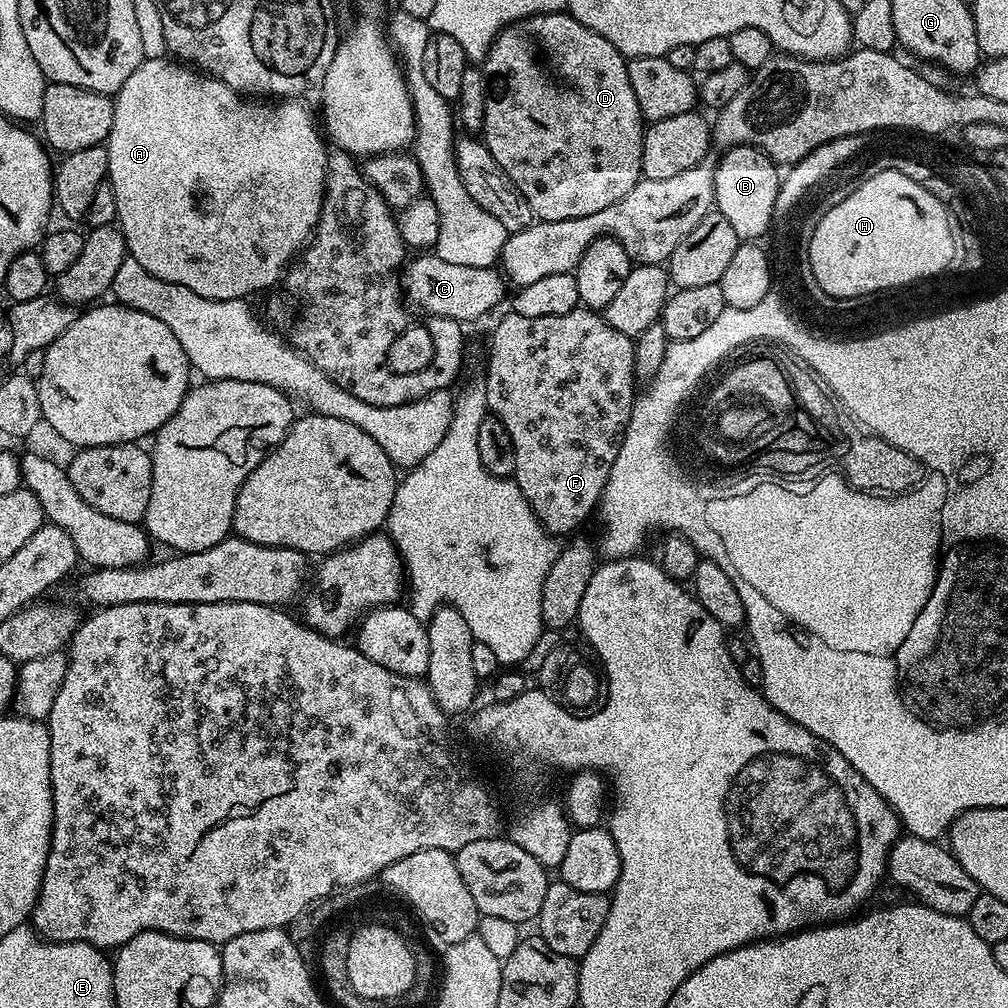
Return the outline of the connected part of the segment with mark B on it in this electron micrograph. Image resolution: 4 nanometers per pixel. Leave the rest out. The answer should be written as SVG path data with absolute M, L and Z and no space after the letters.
M738 144L735 148L727 149L721 156L724 157L715 161L715 211L729 220L730 226L734 226L734 234L738 234L741 241L759 241L759 236L766 235L768 227L774 224L774 204L782 179L781 169L765 152L749 144Z

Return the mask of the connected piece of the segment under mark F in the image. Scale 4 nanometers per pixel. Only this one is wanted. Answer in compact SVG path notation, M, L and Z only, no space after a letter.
M579 307L570 314L558 314L550 318L522 318L522 314L509 311L496 324L492 332L492 341L488 344L488 373L482 376L486 386L486 402L491 415L497 416L506 426L510 434L510 442L514 442L514 462L516 471L514 479L516 485L522 490L526 502L531 506L532 512L539 518L544 529L553 537L561 538L567 532L572 532L588 515L597 511L600 496L604 492L606 482L610 478L610 470L614 466L614 458L618 458L620 443L624 437L626 426L630 422L632 406L638 395L638 377L636 374L636 345L633 337L622 334L622 330L614 330L604 321L599 311L591 308Z

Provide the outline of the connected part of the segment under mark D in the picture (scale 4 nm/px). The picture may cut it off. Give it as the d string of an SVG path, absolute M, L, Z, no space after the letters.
M567 11L527 16L524 20L516 20L497 34L488 55L482 61L482 69L485 76L485 122L482 139L490 154L494 154L494 162L498 162L502 170L506 170L522 198L526 198L536 220L562 222L566 218L586 218L586 214L606 210L606 206L626 198L626 194L634 190L634 186L642 178L642 146L646 121L640 113L638 98L634 98L634 89L630 87L628 60L602 34L582 26L582 22L575 20Z

